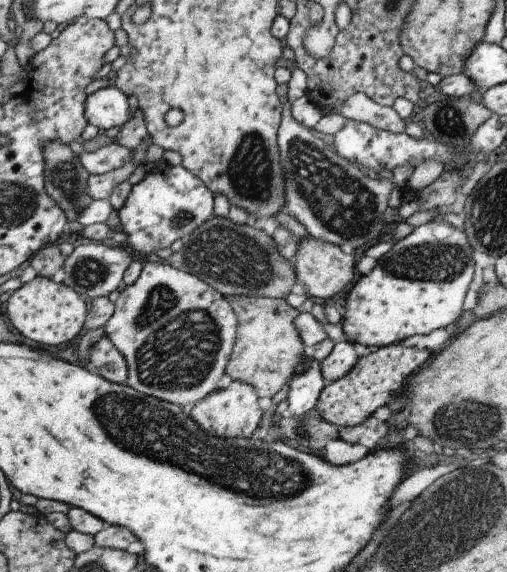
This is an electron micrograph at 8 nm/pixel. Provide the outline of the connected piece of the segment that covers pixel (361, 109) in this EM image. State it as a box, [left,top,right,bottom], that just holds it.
[336,92,404,133]

